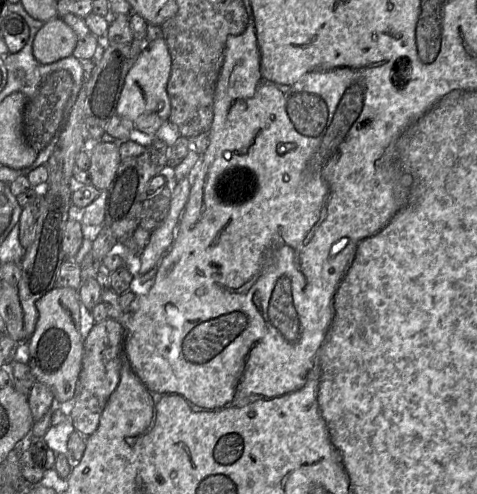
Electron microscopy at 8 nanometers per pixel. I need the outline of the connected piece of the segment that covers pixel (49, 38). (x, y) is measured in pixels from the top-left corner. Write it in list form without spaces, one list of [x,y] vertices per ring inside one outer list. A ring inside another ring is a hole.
[[[56,16],[43,23],[33,41],[33,55],[41,64],[69,57],[77,44],[73,29]]]

